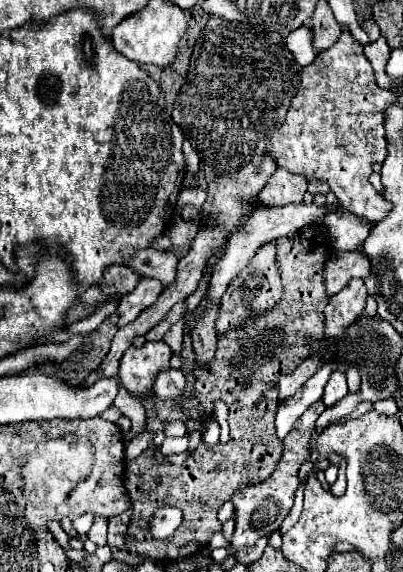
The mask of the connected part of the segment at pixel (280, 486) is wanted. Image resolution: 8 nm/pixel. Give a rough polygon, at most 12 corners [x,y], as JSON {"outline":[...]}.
{"outline":[[318,400],[282,440],[270,478],[234,494],[228,552],[279,529],[326,404]]}

